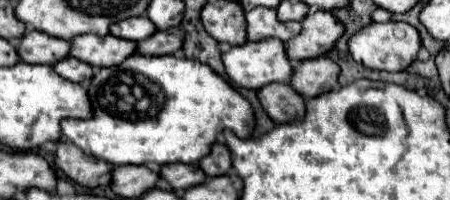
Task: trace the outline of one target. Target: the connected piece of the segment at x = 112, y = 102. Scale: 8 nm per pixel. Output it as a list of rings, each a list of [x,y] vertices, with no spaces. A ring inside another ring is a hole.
[[[131,54],[125,62],[111,68],[95,70],[91,84],[87,88],[93,116],[89,120],[63,120],[61,134],[73,142],[77,148],[87,150],[91,156],[101,158],[113,166],[119,164],[147,164],[155,162],[159,166],[171,162],[197,164],[205,154],[209,154],[215,136],[229,128],[239,138],[247,138],[253,132],[253,108],[251,104],[235,92],[221,76],[217,76],[209,66],[177,58],[177,56],[141,56]]]

